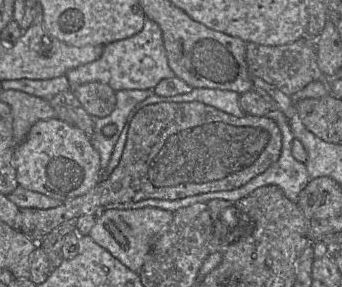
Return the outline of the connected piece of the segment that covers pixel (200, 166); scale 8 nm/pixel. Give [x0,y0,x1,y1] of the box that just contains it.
[20,101,282,244]

